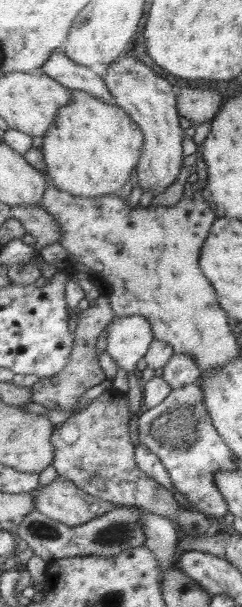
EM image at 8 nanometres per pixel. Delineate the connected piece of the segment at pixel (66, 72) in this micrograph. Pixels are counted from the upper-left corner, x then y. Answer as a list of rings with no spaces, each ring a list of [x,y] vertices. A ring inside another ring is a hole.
[[[58,50],[41,65],[41,73],[53,78],[70,90],[80,90],[104,100],[112,102],[113,97],[105,88],[102,78],[93,73],[90,68],[78,65]]]

